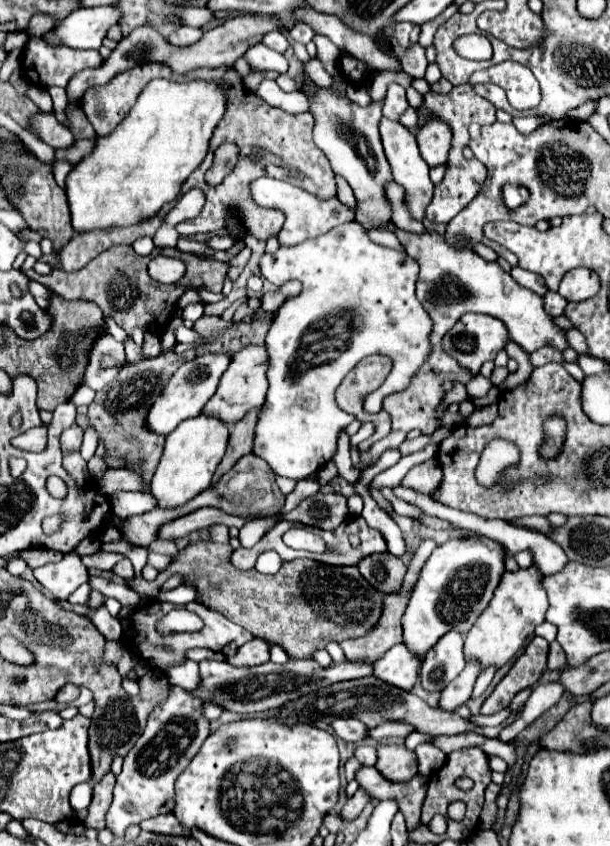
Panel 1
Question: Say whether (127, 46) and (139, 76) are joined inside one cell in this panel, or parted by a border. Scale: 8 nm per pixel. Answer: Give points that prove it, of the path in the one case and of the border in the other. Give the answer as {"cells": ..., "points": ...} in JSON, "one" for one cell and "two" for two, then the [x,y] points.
{"cells":"two","points":[[101,86],[111,83],[111,80],[121,72],[125,73],[134,67],[142,66],[144,63],[167,65],[179,77]]}

